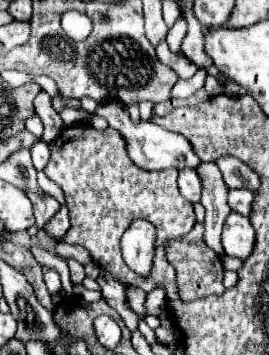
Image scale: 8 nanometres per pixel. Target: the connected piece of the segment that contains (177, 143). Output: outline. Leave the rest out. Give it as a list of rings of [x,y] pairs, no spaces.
[[[115,100],[99,104],[95,114],[103,116],[109,122],[109,126],[115,128],[125,138],[129,158],[133,160],[135,166],[139,166],[143,170],[165,170],[165,168],[181,170],[181,168],[197,168],[201,164],[201,160],[195,156],[191,144],[187,144],[187,140],[183,136],[163,130],[161,126],[157,126],[153,122],[139,122],[139,124],[131,122],[127,108]]]

